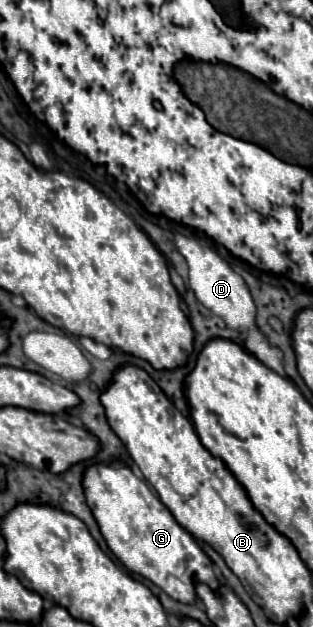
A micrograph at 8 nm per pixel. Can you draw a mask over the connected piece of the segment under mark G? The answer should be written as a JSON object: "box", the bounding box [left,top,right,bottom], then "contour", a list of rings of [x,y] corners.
{"box":[83,461,219,603],"contour":[[[111,461],[85,467],[83,491],[109,549],[129,571],[143,575],[181,603],[193,603],[197,599],[193,577],[213,589],[219,587],[211,561],[199,549],[193,535],[175,521],[173,513],[159,501],[149,485],[131,471],[129,465],[123,461]]]}

